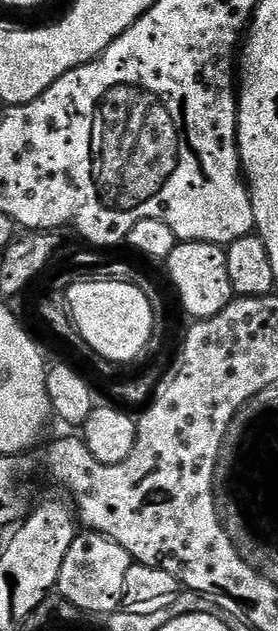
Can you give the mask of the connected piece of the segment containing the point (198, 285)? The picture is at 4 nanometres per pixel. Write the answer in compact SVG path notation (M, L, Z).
M182 240L171 250L167 261L169 280L181 299L181 308L187 315L193 316L194 321L206 320L223 306L227 306L235 299L231 286L231 274L227 272L227 254L225 248L211 242L195 242Z

